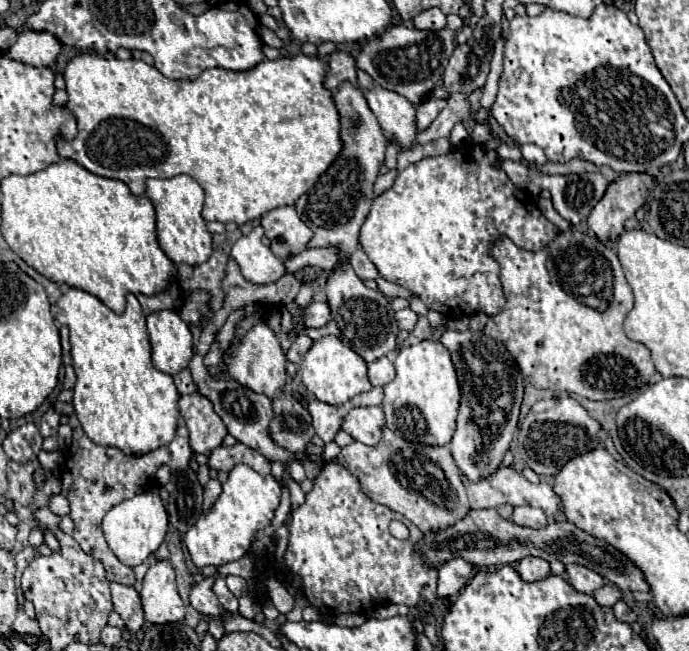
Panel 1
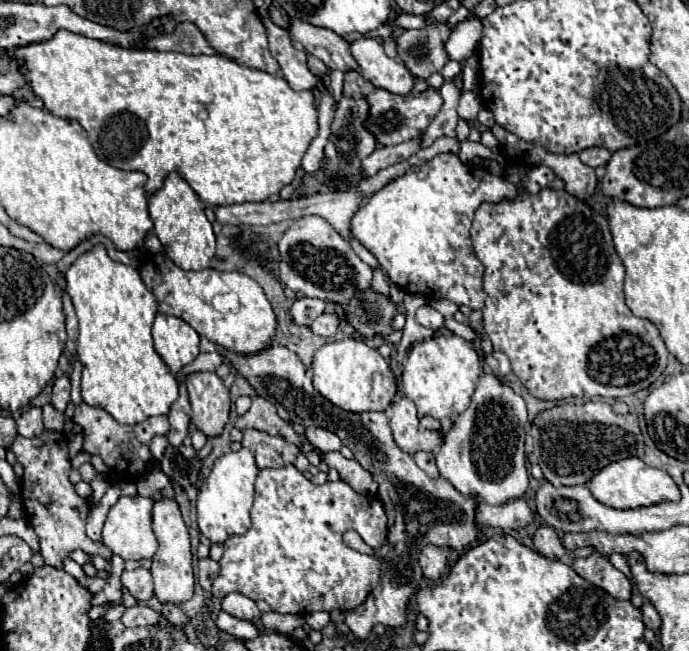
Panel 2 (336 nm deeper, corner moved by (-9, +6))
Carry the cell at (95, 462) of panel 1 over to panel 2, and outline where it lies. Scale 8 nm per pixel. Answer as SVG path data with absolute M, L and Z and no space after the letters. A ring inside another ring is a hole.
M86 402L76 406L72 420L80 424L80 428L84 430L84 452L102 456L102 460L112 468L112 472L126 472L128 480L138 480L140 476L146 474L150 458L152 458L150 448L148 448L152 436L168 434L170 430L166 416L146 418L140 424L120 424L114 418L110 418L110 414L106 414L102 408L88 406Z

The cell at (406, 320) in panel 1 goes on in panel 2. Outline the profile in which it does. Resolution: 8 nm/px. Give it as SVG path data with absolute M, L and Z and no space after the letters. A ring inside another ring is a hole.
M420 306L416 310L416 322L430 330L440 330L444 326L444 316L436 312L432 306Z

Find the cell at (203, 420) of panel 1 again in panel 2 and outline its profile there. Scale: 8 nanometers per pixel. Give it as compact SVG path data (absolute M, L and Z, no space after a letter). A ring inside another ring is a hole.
M194 372L186 376L192 404L192 422L206 436L222 434L230 414L230 394L216 372Z

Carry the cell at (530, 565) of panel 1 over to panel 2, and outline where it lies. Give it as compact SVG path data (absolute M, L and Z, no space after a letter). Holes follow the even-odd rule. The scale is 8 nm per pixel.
M542 524L536 530L536 534L534 534L534 546L546 558L562 558L564 552L566 552L558 532L552 526L546 526L546 524Z

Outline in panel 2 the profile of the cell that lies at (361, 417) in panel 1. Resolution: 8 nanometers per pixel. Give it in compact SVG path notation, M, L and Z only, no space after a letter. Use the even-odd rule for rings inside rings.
M399 390L392 400L392 416L390 428L394 434L394 442L408 454L416 454L418 450L434 452L444 444L444 430L420 430L416 404L406 398Z

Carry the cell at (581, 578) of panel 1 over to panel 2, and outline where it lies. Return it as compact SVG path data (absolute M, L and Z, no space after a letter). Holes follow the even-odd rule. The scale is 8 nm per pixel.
M592 554L588 558L574 558L572 568L588 582L594 582L594 586L606 590L612 598L630 600L632 582L620 570L616 570L606 556Z

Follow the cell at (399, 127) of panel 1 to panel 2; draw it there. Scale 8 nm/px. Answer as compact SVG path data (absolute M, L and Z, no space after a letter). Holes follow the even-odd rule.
M360 38L350 42L350 52L360 66L360 74L374 82L374 86L390 90L392 94L408 94L416 78L396 58L388 58L382 44L374 38Z

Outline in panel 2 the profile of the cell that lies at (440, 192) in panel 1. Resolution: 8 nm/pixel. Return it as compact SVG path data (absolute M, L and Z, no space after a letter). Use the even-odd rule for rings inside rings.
M450 152L436 154L418 172L406 172L374 192L352 216L350 230L378 258L380 266L400 290L420 294L426 300L446 298L456 306L482 310L486 298L482 290L484 266L472 250L470 224L482 202L514 198L516 192L518 188L504 176L462 164Z

